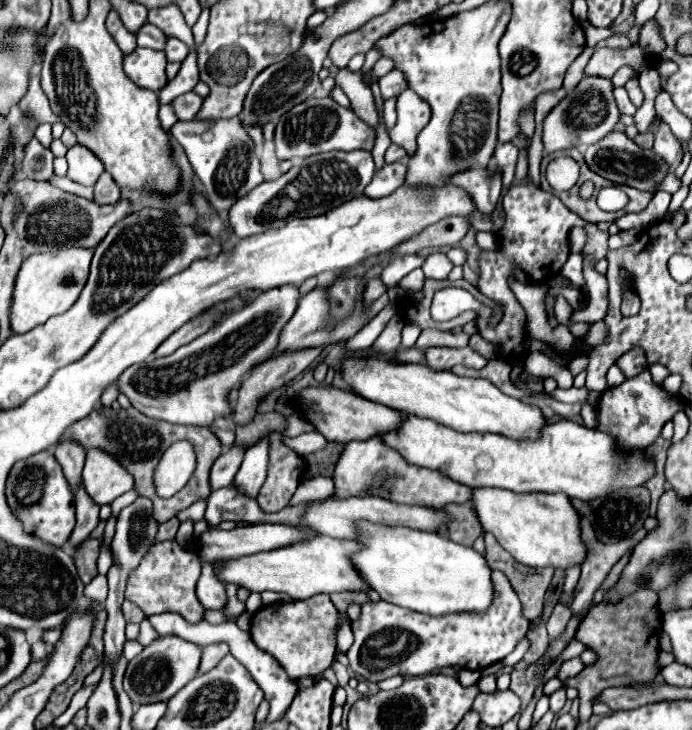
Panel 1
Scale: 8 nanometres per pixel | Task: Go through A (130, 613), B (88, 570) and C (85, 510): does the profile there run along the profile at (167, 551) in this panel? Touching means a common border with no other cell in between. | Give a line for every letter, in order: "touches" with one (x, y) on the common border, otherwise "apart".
A: touches (137, 606)
B: apart
C: apart

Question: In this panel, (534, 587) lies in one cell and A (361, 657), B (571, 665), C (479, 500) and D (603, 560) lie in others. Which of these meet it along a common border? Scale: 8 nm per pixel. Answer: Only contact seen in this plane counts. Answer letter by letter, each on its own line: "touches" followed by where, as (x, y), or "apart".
A: touches (514, 591)
B: apart
C: touches (513, 556)
D: apart

